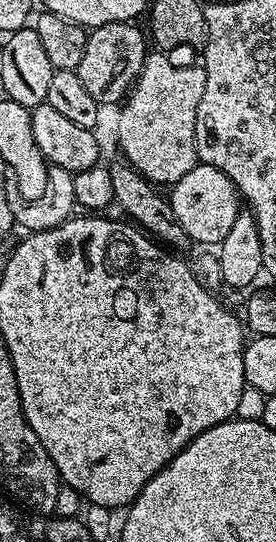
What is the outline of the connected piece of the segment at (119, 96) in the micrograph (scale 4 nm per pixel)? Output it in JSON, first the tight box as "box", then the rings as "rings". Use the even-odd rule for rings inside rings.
{"box":[77,21,148,104],"rings":[[[133,21],[113,22],[93,27],[86,35],[84,60],[80,60],[77,71],[84,88],[99,104],[106,102],[121,103],[129,94],[131,86],[138,78],[142,65],[146,63],[148,38]]]}

